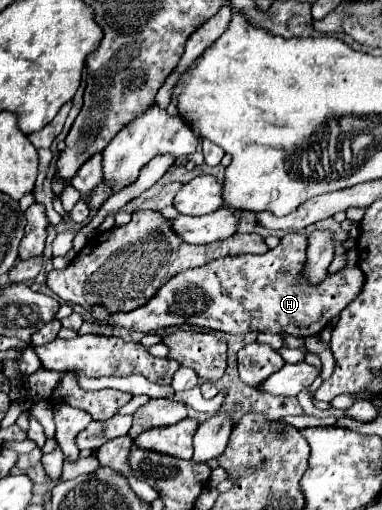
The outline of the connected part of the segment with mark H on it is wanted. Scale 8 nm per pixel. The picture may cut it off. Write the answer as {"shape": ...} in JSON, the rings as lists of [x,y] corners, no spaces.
{"shape":[[[288,232],[280,238],[280,244],[266,254],[222,258],[218,262],[208,262],[208,266],[176,274],[142,308],[108,314],[101,304],[96,304],[91,315],[96,320],[140,332],[156,332],[162,328],[188,324],[220,330],[226,334],[286,332],[296,338],[316,336],[360,294],[364,274],[358,270],[358,266],[352,266],[342,268],[336,274],[326,274],[320,284],[310,284],[304,278],[306,246],[308,238],[304,234]]]}

